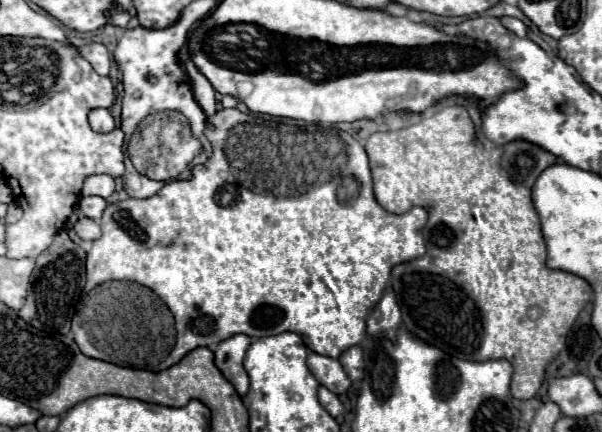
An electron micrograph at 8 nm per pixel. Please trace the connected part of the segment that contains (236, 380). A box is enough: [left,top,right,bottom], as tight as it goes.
[215,335,251,399]

